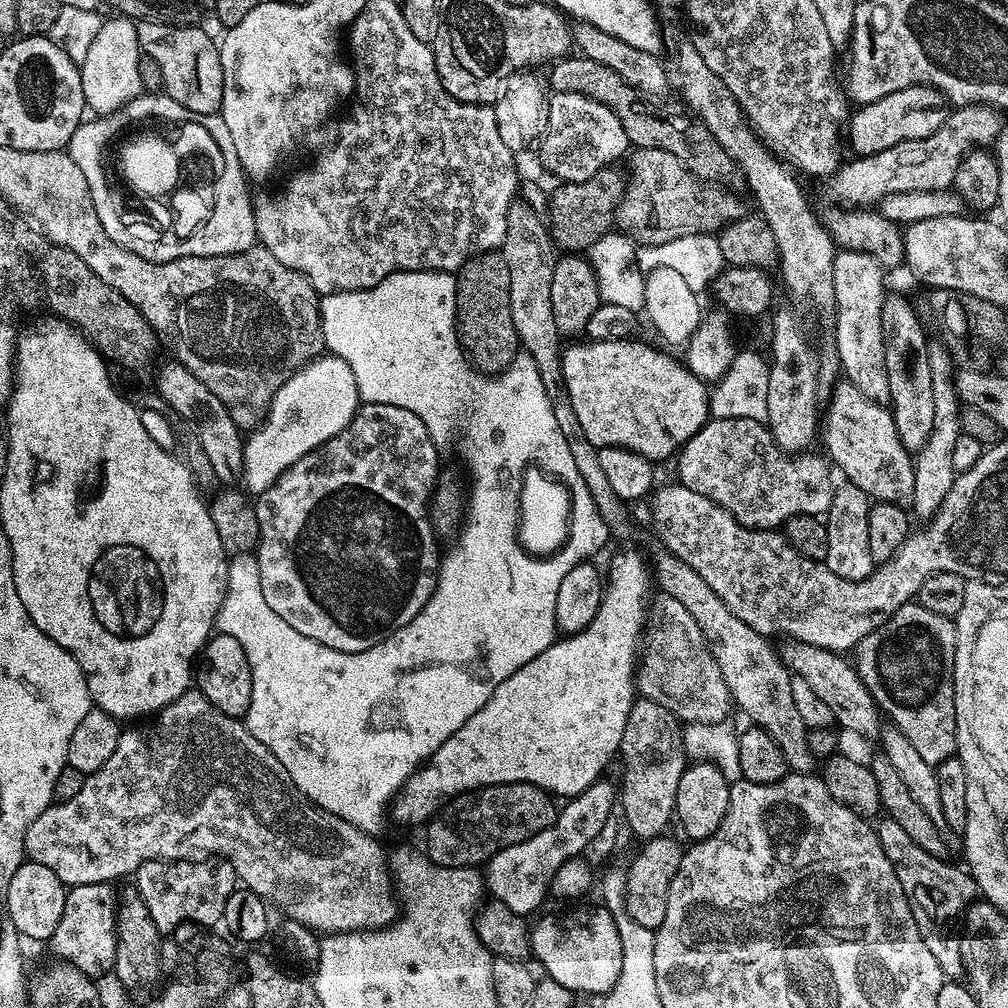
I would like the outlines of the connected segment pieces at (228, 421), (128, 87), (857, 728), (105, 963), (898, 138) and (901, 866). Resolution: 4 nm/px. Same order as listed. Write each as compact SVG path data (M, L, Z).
M179 362L171 363L161 366L160 373L156 376L155 391L165 400L167 407L174 410L172 412L177 417L192 424L207 457L210 458L215 479L224 483L224 486L235 485L244 474L245 437L242 429L234 422L234 418L230 418L226 406L222 406L222 402L218 402L218 398L214 398L214 394L210 394L210 390L206 390L206 386L202 386L202 382L194 378L190 370L186 370L186 366Z
M113 17L101 23L98 35L80 67L85 105L100 116L121 111L125 104L142 94L144 90L137 69L141 51L136 23L131 17Z
M801 640L795 642L784 642L778 648L778 656L783 661L789 673L800 676L826 706L830 706L835 723L841 724L848 732L853 732L856 736L872 736L881 731L876 701L872 699L867 687L859 680L853 665L839 652L831 652L828 648L810 646Z
M74 884L67 889L68 900L63 901L64 909L60 920L54 925L50 937L52 952L61 961L71 964L78 970L93 978L103 977L113 971L116 962L116 901L117 893L112 892L113 885L107 884Z
M913 82L904 89L894 90L885 97L869 104L859 105L851 113L846 125L846 140L852 143L853 153L856 156L869 156L878 154L882 150L890 150L898 142L906 142L907 139L925 139L929 129L916 128L916 112L936 112L946 104L945 93L931 88L928 84Z
M885 817L879 824L877 823L877 836L879 844L882 846L883 853L886 858L890 859L890 864L894 866L896 875L900 872L908 872L908 876L912 876L912 884L922 884L918 890L918 895L913 898L913 912L916 918L916 924L919 926L919 932L922 934L927 948L934 954L934 960L938 962L942 975L948 980L958 980L963 977L964 965L961 962L961 954L959 949L953 948L941 950L945 944L946 938L942 935L945 930L945 924L952 918L959 919L971 903L978 896L979 888L976 880L973 879L971 873L963 867L956 867L951 861L943 858L934 857L926 850L922 850L920 846L914 844L910 835L905 833L895 820Z

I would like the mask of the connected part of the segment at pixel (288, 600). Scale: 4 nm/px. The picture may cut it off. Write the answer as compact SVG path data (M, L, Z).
M361 403L342 431L285 469L279 478L254 500L260 527L259 543L254 549L254 555L258 562L262 598L266 598L266 606L270 606L270 610L274 610L274 614L278 614L282 622L294 626L298 634L306 634L306 638L314 638L314 642L322 642L322 646L330 646L330 650L339 652L361 652L382 642L390 632L406 626L422 611L434 594L442 559L441 553L436 553L438 536L430 519L430 501L434 496L432 487L436 484L436 471L440 468L440 460L436 455L436 443L430 438L418 414L402 410L402 406Z

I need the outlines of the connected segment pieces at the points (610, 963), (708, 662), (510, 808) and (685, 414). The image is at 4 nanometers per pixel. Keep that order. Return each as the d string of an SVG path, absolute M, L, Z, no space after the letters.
M603 906L597 908L576 908L565 916L544 916L530 928L530 952L540 964L544 964L547 979L566 986L569 993L589 992L599 997L607 994L618 982L619 970L622 968L622 943L618 934L618 926L610 910Z
M657 596L647 605L646 635L649 648L638 662L634 686L643 698L672 711L684 724L716 724L727 719L732 701L727 684L716 660L706 649L698 624L682 602L671 597Z
M497 786L495 788L477 788L475 792L463 792L440 809L442 818L438 822L430 822L426 830L436 830L434 826L444 824L448 834L454 836L464 854L464 862L460 868L476 868L488 863L492 856L504 847L526 841L546 830L554 819L553 809L548 809L549 793L543 788L531 786Z
M636 338L576 343L580 342L569 343L572 345L563 349L560 358L562 374L582 432L596 448L625 448L659 462L667 456L675 457L684 443L703 424L709 423L709 389L684 362L676 361L648 344L639 344Z

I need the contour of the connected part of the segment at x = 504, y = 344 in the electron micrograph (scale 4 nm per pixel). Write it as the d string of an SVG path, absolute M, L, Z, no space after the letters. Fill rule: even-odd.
M503 251L479 252L476 256L471 256L464 263L464 267L459 269L454 280L454 288L456 294L456 331L465 356L475 364L496 364L501 370L507 368L517 359L518 341L510 310L510 270L506 270Z

